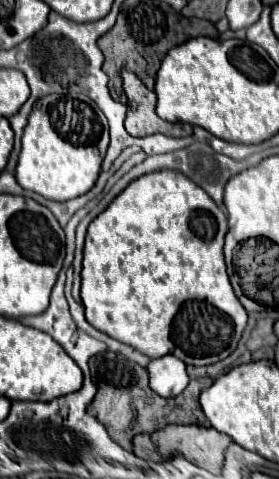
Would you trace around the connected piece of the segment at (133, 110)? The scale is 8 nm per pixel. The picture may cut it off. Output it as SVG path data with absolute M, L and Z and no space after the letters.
M122 70L122 80L124 80L124 92L128 96L128 112L126 112L126 130L130 136L148 136L148 134L166 134L172 138L182 138L192 134L190 124L170 124L162 120L154 108L156 108L156 94L148 90L140 78L130 72Z

